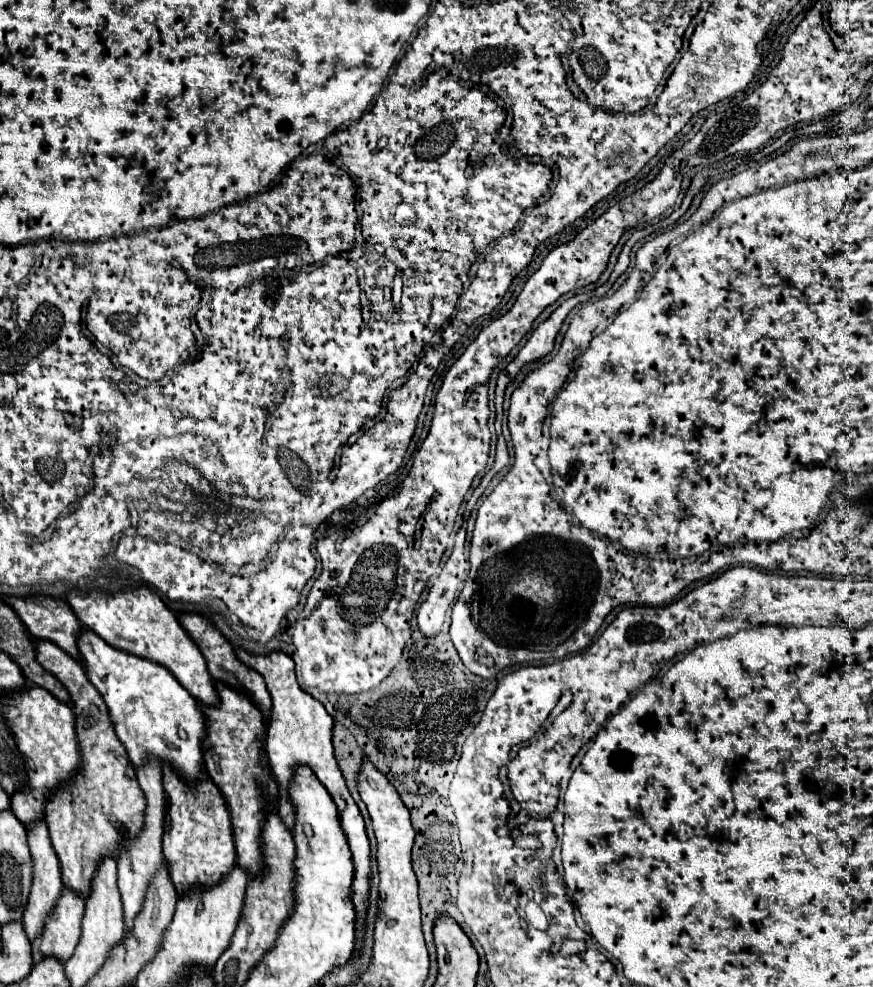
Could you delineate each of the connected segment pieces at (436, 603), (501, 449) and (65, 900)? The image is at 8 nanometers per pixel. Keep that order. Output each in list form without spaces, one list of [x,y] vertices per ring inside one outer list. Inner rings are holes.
[[[464,521],[460,527],[456,538],[455,546],[450,555],[448,561],[443,566],[441,573],[438,575],[430,591],[428,591],[428,597],[426,601],[420,605],[418,609],[418,629],[422,631],[424,637],[434,637],[438,633],[444,633],[448,631],[451,622],[451,611],[454,603],[457,601],[461,590],[464,587],[465,580],[468,577],[470,570],[470,564],[465,558],[465,542],[466,542],[466,529],[467,522]]]
[[[496,429],[496,433],[498,433],[498,447],[496,447],[496,463],[494,463],[494,467],[486,473],[486,477],[482,479],[482,483],[488,483],[502,467],[506,467],[508,465],[508,449],[506,449],[506,441],[504,441],[504,437],[502,437],[502,429]]]
[[[64,889],[52,917],[48,917],[44,933],[32,943],[34,963],[40,963],[46,957],[56,957],[60,963],[66,963],[80,941],[82,917],[84,901],[80,901],[76,893]]]

